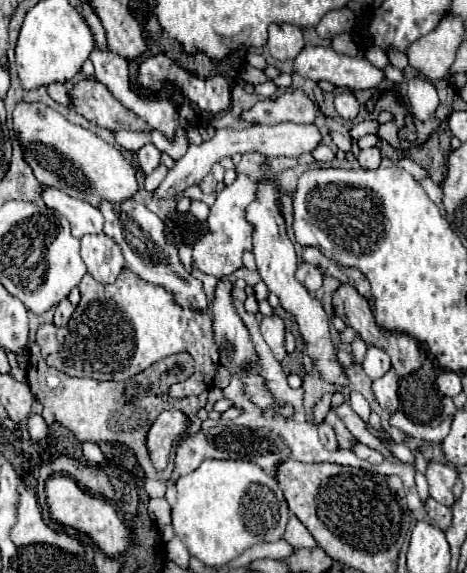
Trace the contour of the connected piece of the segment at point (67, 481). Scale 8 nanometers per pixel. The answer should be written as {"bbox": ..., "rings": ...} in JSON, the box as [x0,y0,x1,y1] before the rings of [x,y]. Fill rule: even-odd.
{"bbox":[46,475,130,557],"rings":[[[68,475],[50,477],[46,483],[46,497],[48,497],[52,519],[57,523],[62,523],[62,525],[68,525],[68,527],[74,527],[78,531],[88,533],[94,539],[94,543],[108,557],[118,557],[120,553],[124,553],[130,547],[130,531],[128,531],[126,523],[118,517],[116,509],[106,499],[92,497],[90,493],[86,493]]]}

